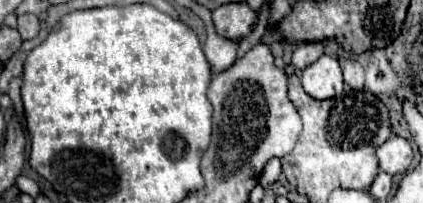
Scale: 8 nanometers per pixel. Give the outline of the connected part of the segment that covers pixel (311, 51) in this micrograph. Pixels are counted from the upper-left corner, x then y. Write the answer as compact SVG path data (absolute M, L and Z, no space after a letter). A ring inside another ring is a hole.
M315 41L315 43L303 43L295 49L293 53L293 65L297 69L305 69L307 65L311 65L313 61L317 61L321 55L323 55L325 47L323 47L323 41Z

